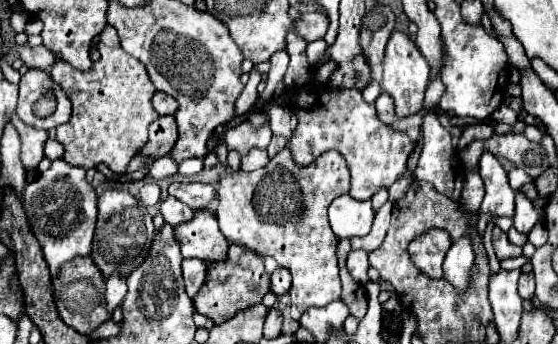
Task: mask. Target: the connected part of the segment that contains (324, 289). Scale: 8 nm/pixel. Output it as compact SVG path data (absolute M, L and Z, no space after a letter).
M283 148L269 164L255 172L223 172L217 182L217 196L209 204L215 212L219 228L229 242L245 244L245 248L257 252L259 256L273 256L279 266L285 266L293 274L293 286L289 290L291 296L291 316L299 320L301 314L311 306L327 306L333 300L341 298L341 282L339 282L339 268L337 268L337 236L327 222L327 208L329 204L349 192L349 168L341 154L323 154L313 160L309 166L299 166L293 158L289 148Z

